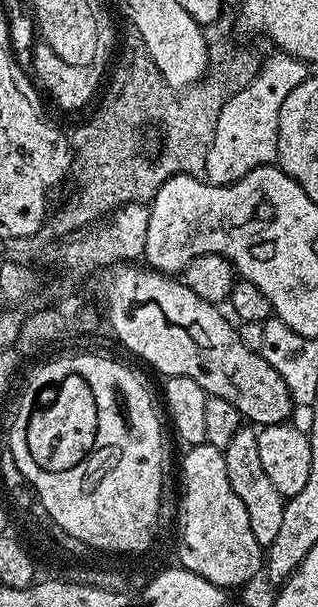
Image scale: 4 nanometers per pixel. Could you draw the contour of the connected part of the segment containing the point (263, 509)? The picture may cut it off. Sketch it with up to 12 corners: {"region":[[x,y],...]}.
{"region":[[243,426],[224,449],[224,470],[265,550],[286,500],[260,463],[258,433]]}

